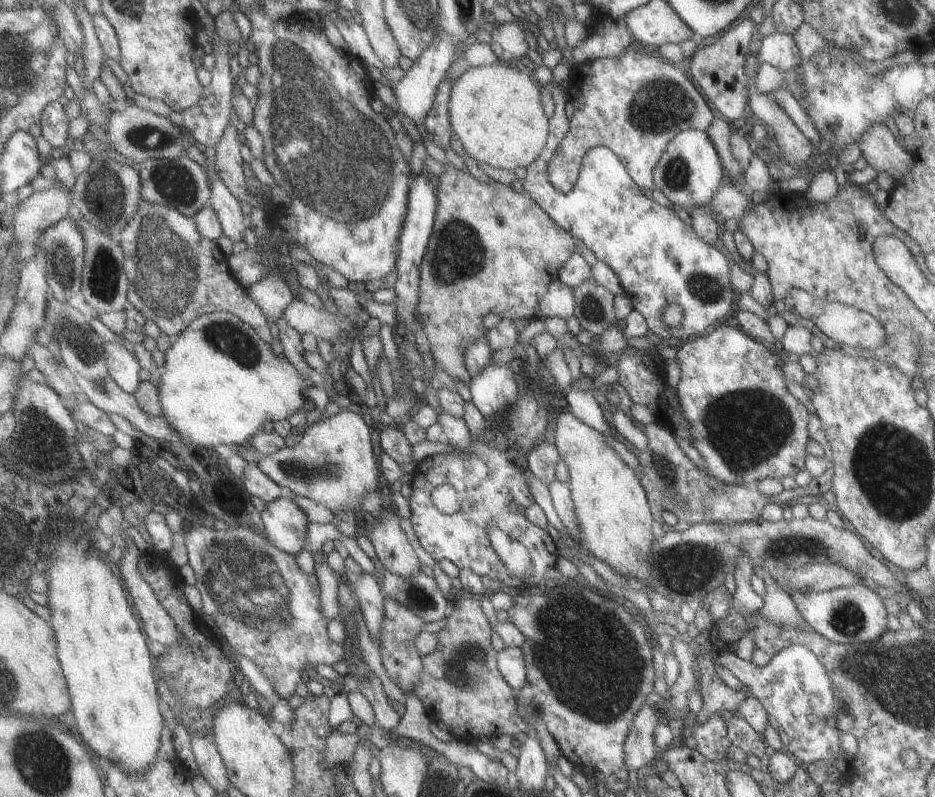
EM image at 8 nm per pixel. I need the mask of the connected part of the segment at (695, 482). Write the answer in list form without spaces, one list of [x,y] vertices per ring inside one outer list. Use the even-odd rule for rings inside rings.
[[[809,415],[807,420],[808,437],[815,440],[823,448],[824,457],[828,460],[827,468],[819,476],[813,477],[805,486],[783,489],[779,494],[771,497],[761,495],[755,489],[741,485],[728,485],[710,477],[705,471],[697,469],[697,466],[681,451],[669,429],[659,426],[655,420],[645,424],[645,426],[641,423],[639,428],[645,434],[647,444],[640,451],[633,449],[633,456],[638,462],[636,469],[639,473],[638,479],[643,490],[645,490],[652,520],[657,521],[666,533],[680,531],[697,523],[754,521],[760,518],[760,512],[766,504],[775,503],[784,507],[798,496],[803,496],[807,500],[821,498],[821,494],[831,488],[832,462],[830,460],[832,454],[827,439],[821,430],[819,419],[816,416]],[[661,492],[665,496],[669,496],[669,504],[667,504],[668,500],[660,495]],[[673,497],[677,497],[678,502],[681,501],[682,504],[675,505],[672,500]],[[651,502],[657,502],[657,504],[651,504]]]

